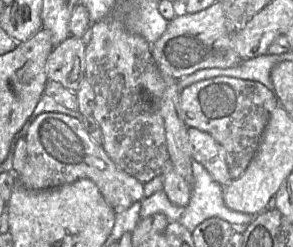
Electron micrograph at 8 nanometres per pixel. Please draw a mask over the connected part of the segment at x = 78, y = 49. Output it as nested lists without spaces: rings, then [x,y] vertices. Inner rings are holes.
[[[72,36],[56,45],[46,62],[48,81],[57,82],[76,94],[85,78],[85,50],[81,38]]]

